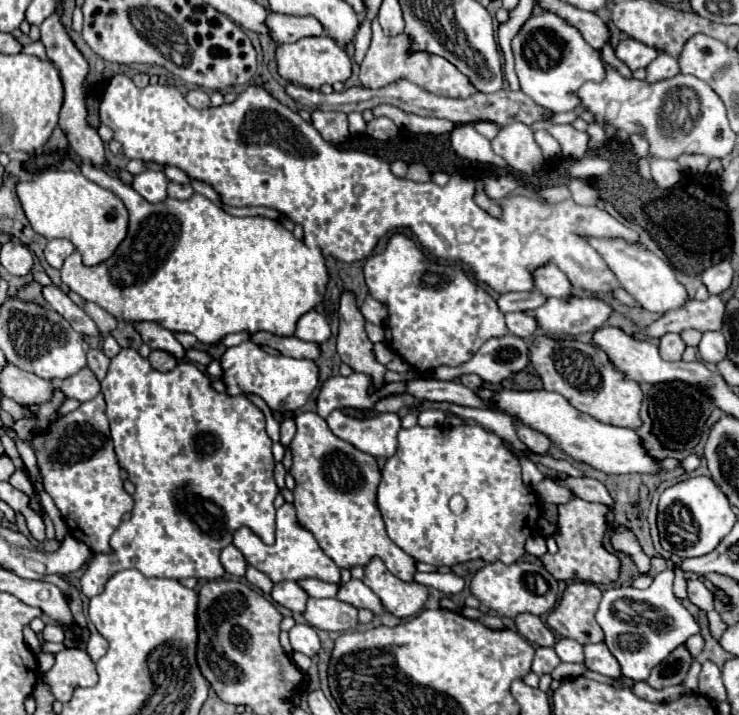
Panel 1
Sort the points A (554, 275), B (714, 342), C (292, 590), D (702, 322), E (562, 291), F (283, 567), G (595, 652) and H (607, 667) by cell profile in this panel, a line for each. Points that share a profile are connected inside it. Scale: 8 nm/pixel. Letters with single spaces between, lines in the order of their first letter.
A E
B
C
D
F
G H

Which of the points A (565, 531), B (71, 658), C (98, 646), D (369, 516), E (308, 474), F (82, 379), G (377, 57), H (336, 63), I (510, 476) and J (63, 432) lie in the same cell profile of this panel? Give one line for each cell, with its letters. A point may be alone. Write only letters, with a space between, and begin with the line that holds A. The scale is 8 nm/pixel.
A
B
C
D E
F
G
H
I
J

